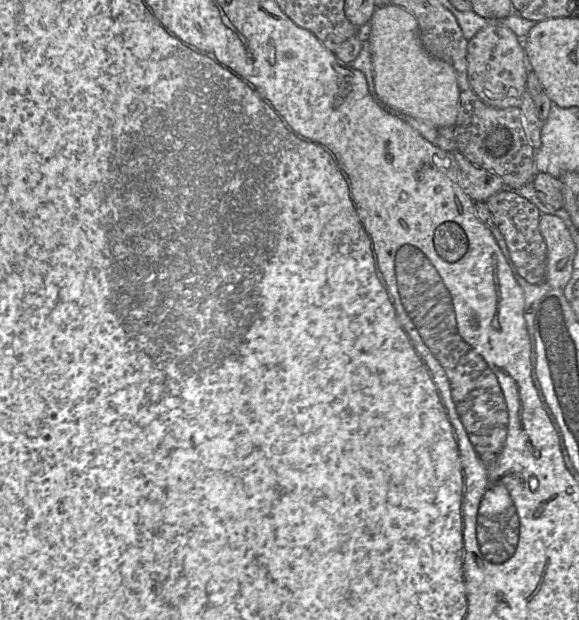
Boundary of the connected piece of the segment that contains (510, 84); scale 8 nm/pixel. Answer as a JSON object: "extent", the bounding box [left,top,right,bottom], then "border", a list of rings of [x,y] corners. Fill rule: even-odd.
{"extent":[467,22,528,108],"border":[[[502,22],[479,30],[467,46],[468,81],[474,93],[486,104],[498,108],[520,107],[527,89],[528,60],[523,41]]]}

